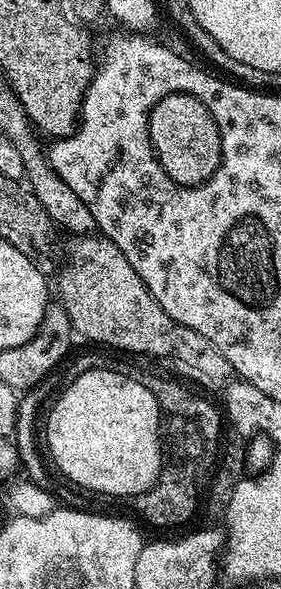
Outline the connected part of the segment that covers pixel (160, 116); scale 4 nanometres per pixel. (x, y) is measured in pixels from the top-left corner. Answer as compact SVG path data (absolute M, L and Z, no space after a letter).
M187 93L164 95L150 112L150 140L163 171L181 186L204 185L222 162L220 130L212 113Z

